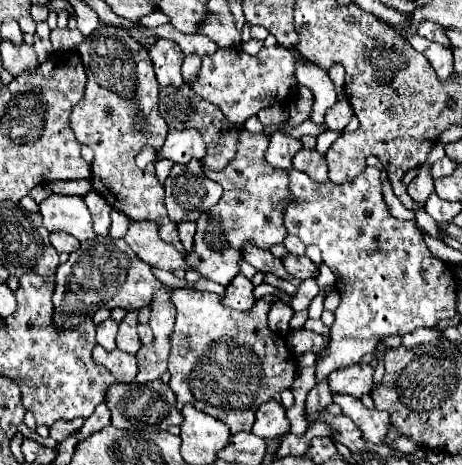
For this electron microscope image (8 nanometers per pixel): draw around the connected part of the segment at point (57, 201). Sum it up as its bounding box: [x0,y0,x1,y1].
[40,194,96,242]

